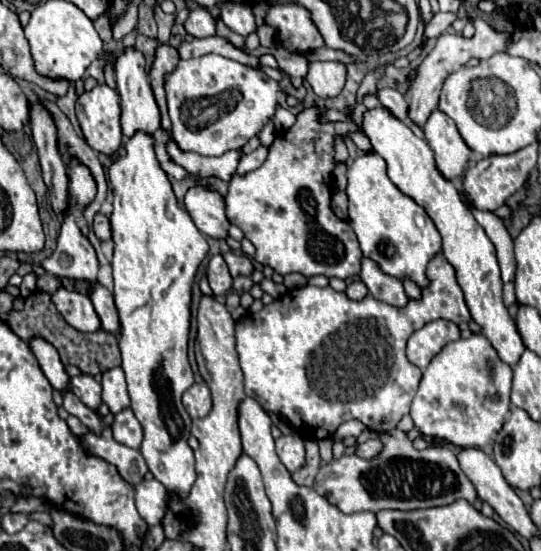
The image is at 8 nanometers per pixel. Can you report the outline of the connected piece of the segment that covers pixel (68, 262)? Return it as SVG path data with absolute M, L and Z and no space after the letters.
M68 207L68 211L64 213L58 247L48 259L42 261L42 267L58 277L84 279L96 283L98 259L90 241L80 233L80 229L74 223L72 207Z

